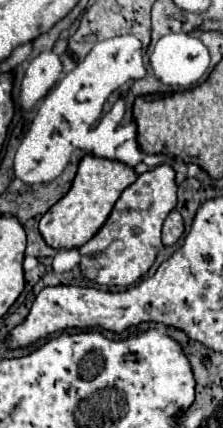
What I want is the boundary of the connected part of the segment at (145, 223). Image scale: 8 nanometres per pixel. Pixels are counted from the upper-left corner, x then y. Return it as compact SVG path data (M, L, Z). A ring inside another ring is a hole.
M159 164L137 176L115 202L101 230L79 248L81 274L103 286L131 286L153 266L161 244L161 226L177 204L175 172L169 164Z

